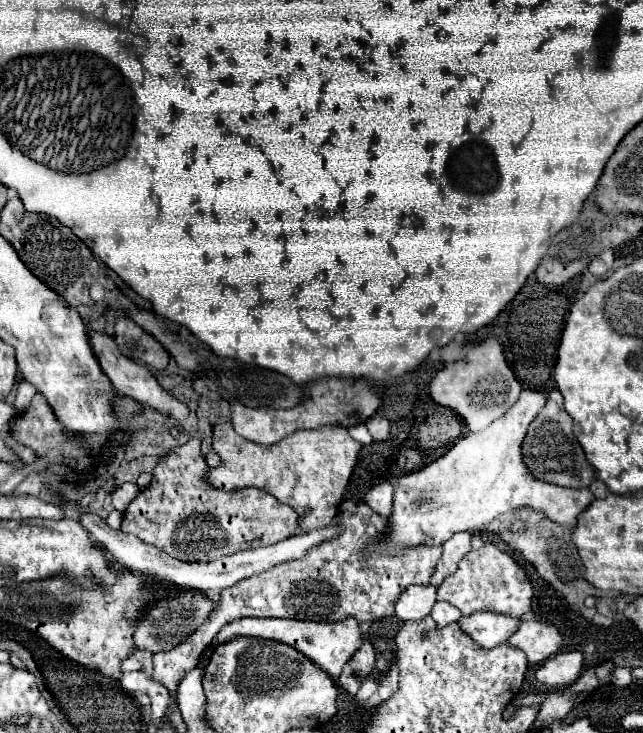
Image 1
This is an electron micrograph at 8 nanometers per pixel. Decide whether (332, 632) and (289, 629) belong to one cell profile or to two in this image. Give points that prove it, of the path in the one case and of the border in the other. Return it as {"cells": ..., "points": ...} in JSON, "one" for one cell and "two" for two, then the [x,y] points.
{"cells":"one","points":[[313,631]]}

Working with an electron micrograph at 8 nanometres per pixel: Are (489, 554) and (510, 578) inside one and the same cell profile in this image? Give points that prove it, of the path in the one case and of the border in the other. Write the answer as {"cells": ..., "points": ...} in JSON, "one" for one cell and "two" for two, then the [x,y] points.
{"cells":"one","points":[[510,570]]}

